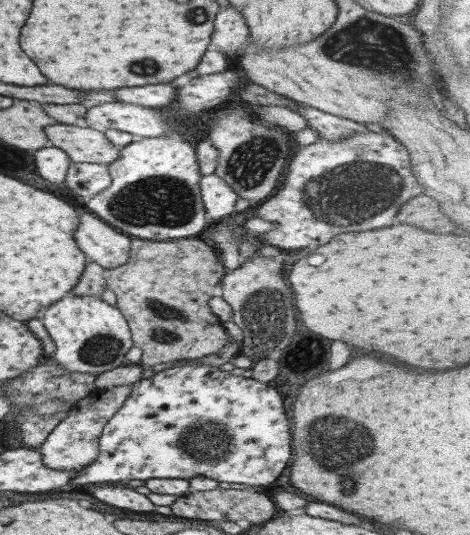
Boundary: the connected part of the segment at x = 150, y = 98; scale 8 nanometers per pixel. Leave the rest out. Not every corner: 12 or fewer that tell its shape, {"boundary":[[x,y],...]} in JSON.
{"boundary":[[170,83],[117,88],[117,102],[163,108],[174,99]]}

